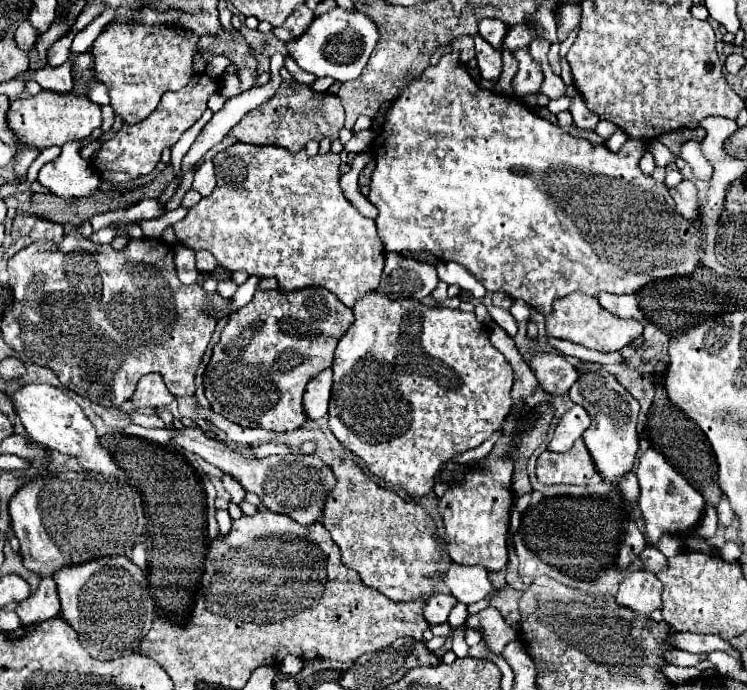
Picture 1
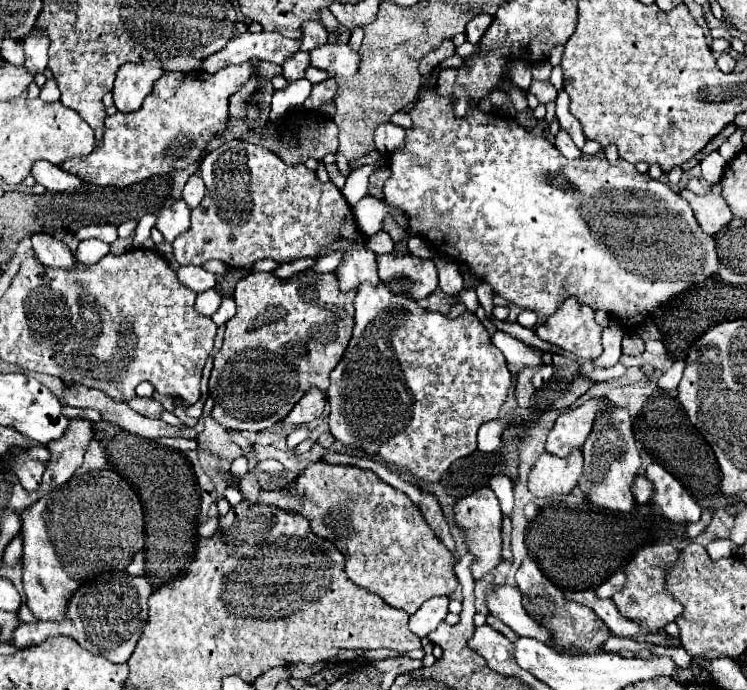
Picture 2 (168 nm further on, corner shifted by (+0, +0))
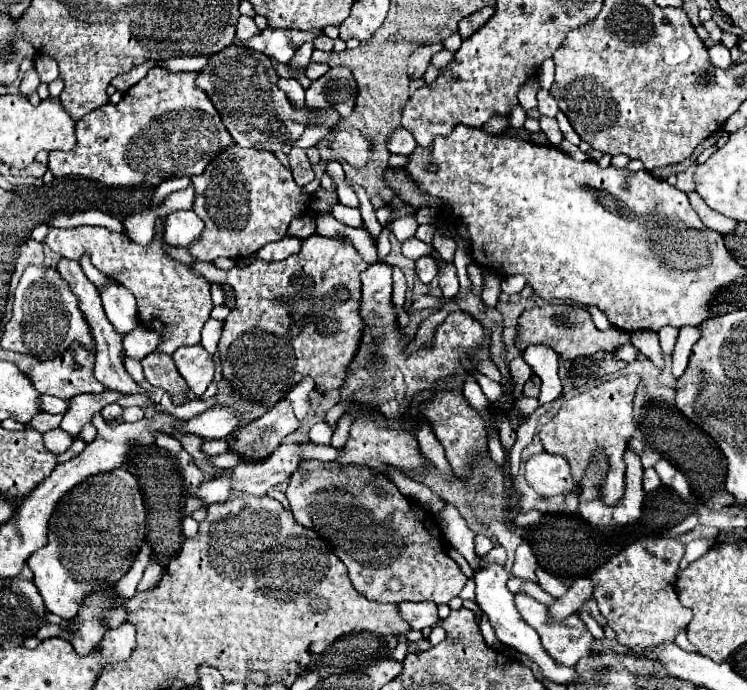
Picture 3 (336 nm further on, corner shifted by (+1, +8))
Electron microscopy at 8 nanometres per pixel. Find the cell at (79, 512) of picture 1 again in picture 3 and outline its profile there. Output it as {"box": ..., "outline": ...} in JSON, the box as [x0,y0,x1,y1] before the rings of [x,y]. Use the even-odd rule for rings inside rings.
{"box":[28,470,146,620],"outline":[[[112,470],[106,474],[98,474],[70,490],[58,504],[56,512],[50,518],[48,526],[48,546],[42,550],[36,550],[28,558],[28,566],[34,572],[34,584],[38,586],[46,608],[64,618],[72,620],[78,614],[78,608],[82,606],[82,600],[90,594],[100,590],[100,584],[116,584],[132,566],[134,556],[138,554],[140,546],[144,544],[144,534],[146,534],[146,510],[144,510],[144,500],[138,488],[136,478],[124,470]]]}

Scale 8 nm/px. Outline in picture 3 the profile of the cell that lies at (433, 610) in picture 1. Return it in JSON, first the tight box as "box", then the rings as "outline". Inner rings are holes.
{"box":[398,602,438,630],"outline":[[[402,602],[398,604],[400,616],[410,624],[412,630],[422,630],[438,622],[434,602]]]}

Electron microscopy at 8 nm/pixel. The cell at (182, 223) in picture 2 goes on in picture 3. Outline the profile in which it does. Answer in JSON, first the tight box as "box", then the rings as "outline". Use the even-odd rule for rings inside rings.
{"box":[164,210,204,248],"outline":[[[178,210],[166,218],[164,242],[178,248],[192,246],[192,240],[198,240],[204,230],[204,222],[192,210]]]}

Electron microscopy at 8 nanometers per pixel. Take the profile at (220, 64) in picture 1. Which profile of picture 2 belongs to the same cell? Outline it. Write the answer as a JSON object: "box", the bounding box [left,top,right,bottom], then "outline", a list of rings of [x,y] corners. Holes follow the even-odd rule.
{"box":[203,32,301,74],"outline":[[[243,32],[231,38],[225,48],[209,56],[203,62],[203,70],[213,74],[231,64],[249,62],[251,58],[267,60],[273,64],[283,64],[285,58],[293,56],[299,50],[299,44],[301,44],[299,40],[285,38],[279,32],[259,32],[259,34]]]}

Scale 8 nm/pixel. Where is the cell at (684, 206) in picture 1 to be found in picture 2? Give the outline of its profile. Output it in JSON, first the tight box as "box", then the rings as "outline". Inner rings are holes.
{"box":[679,184,731,234],"outline":[[[715,184],[713,190],[705,196],[697,196],[691,190],[681,190],[679,196],[691,204],[701,230],[707,234],[717,234],[731,220],[729,206],[725,206],[719,184]]]}

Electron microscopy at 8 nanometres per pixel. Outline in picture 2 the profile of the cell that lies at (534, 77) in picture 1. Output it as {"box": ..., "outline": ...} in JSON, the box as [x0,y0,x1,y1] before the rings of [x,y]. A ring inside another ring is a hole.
{"box":[529,80,557,104],"outline":[[[533,80],[529,92],[535,94],[541,104],[547,104],[547,102],[557,98],[557,90],[555,90],[555,86],[551,82],[537,82],[537,80]]]}

